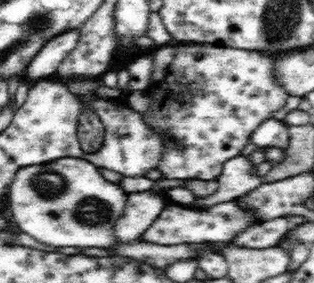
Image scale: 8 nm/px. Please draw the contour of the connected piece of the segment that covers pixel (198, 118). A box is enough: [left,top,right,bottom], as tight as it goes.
[141,42,289,181]

